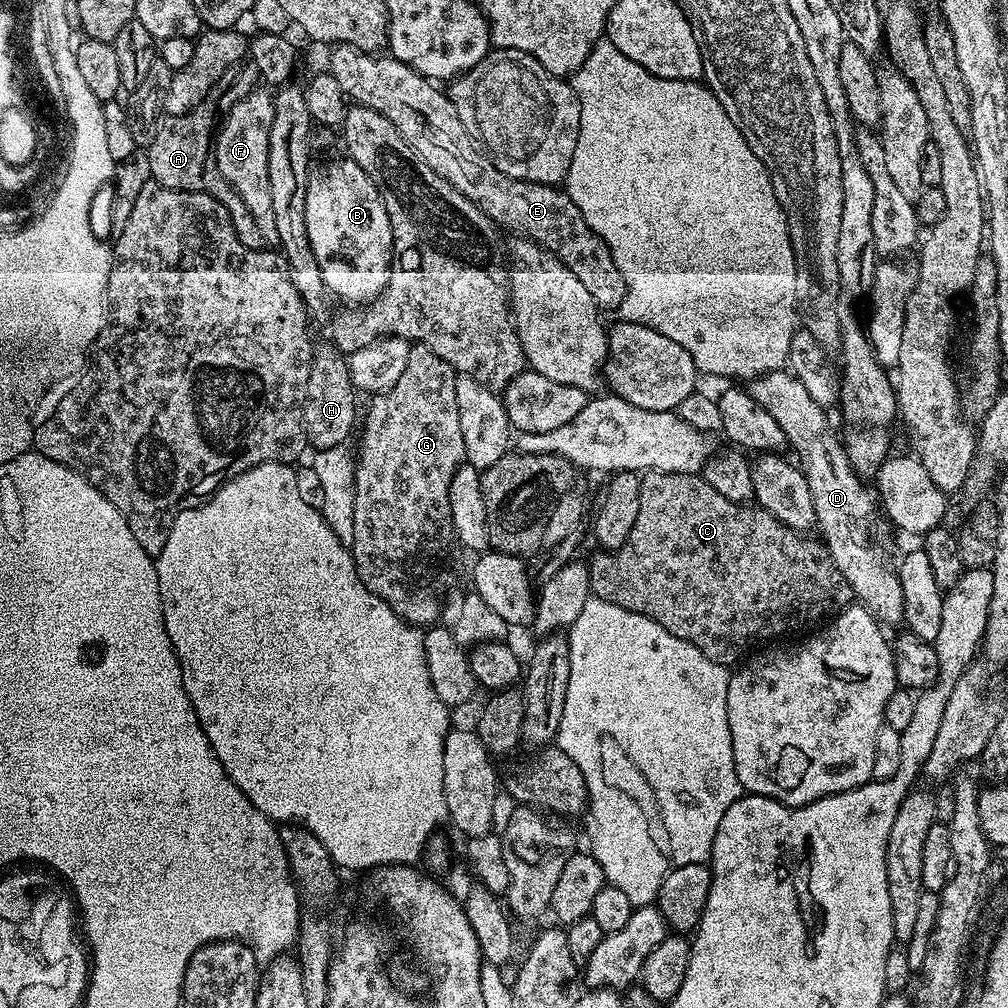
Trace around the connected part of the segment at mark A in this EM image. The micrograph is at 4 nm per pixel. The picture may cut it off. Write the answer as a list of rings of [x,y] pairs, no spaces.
[[[251,62],[241,63],[238,70],[229,71],[222,77],[212,95],[206,97],[197,108],[190,110],[185,116],[168,116],[165,124],[163,121],[157,127],[155,138],[146,148],[152,171],[151,179],[155,183],[179,192],[205,192],[215,196],[218,202],[222,202],[222,206],[226,206],[232,219],[234,234],[238,234],[238,242],[251,248],[264,248],[266,242],[262,238],[262,230],[258,230],[254,218],[250,218],[250,210],[246,210],[242,198],[238,198],[238,194],[226,182],[226,178],[220,176],[216,165],[214,137],[218,131],[216,104],[221,104],[221,109],[224,110],[234,107],[257,87],[259,80],[258,70]]]

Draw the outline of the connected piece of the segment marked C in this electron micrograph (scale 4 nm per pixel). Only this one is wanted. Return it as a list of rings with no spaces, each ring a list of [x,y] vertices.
[[[646,472],[643,473],[640,481],[640,489],[642,490],[642,498],[638,498],[638,519],[634,521],[634,526],[630,530],[630,538],[626,538],[626,542],[620,548],[603,553],[604,576],[590,575],[591,595],[595,599],[605,600],[614,606],[622,606],[622,610],[630,610],[634,614],[642,614],[646,618],[658,622],[658,626],[670,630],[670,634],[674,634],[678,638],[690,642],[698,650],[702,650],[702,654],[706,654],[706,658],[710,658],[714,663],[725,666],[735,665],[745,655],[745,653],[743,654],[744,647],[751,640],[772,642],[775,641],[772,640],[775,636],[788,636],[791,632],[805,631],[804,633],[807,633],[839,616],[845,608],[853,603],[854,597],[850,582],[846,582],[842,570],[838,570],[838,566],[834,566],[832,555],[819,539],[816,539],[817,541],[811,540],[813,538],[811,535],[796,532],[790,526],[778,522],[778,518],[764,508],[730,502],[730,498],[718,494],[718,490],[714,490],[714,486],[710,486],[710,482],[706,482],[703,475],[682,474],[681,472]]]

